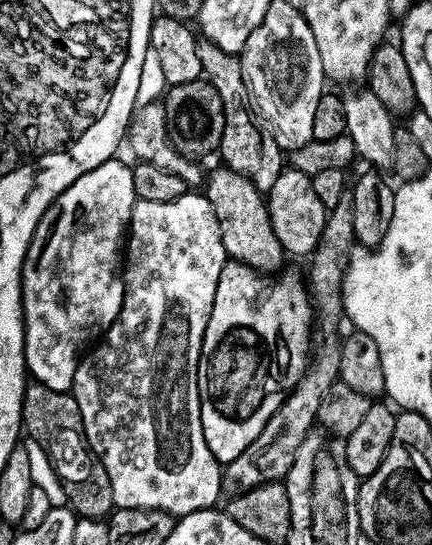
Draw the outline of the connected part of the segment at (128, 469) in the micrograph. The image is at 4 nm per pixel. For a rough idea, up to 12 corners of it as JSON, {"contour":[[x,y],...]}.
{"contour":[[204,193],[133,205],[71,391],[118,510],[218,505]]}

